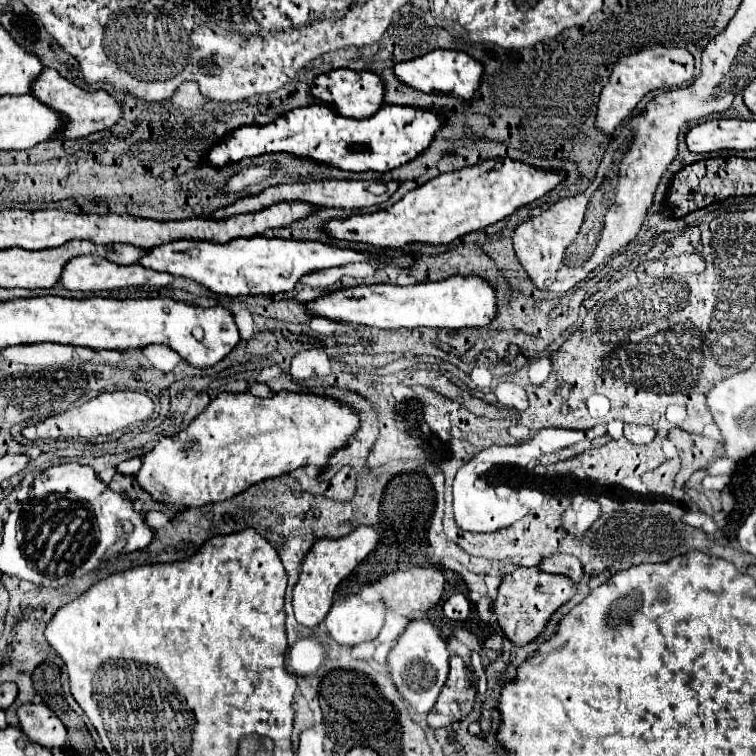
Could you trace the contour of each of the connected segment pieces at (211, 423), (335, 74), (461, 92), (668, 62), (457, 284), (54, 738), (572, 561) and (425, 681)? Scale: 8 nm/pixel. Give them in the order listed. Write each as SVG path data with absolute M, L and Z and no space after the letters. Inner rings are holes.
M282 390L270 398L256 398L250 392L222 392L202 410L198 418L190 422L186 430L176 436L162 438L152 452L142 458L142 468L136 474L136 482L156 500L176 504L180 508L222 502L244 492L248 486L262 482L264 478L276 478L300 466L322 468L334 450L346 446L356 428L360 428L360 418L356 412L352 412L348 404L328 400L328 396Z
M338 68L332 70L328 74L320 74L316 76L314 84L312 84L312 94L334 106L334 110L342 116L350 116L350 118L368 118L374 116L380 106L384 104L384 80L370 70L350 70L350 68Z
M432 50L420 58L398 62L394 66L394 72L404 84L408 84L416 90L422 90L422 92L440 90L440 92L470 100L474 96L474 92L480 88L484 64L478 64L478 60L472 60L472 56L468 56L466 52L460 52L460 50Z
M650 46L630 56L622 56L614 66L608 84L600 92L596 126L604 132L614 132L636 108L636 104L650 92L668 86L682 86L686 80L694 76L694 56L686 48L666 48L666 46Z
M452 276L442 282L422 282L414 286L352 286L328 292L312 302L306 302L310 316L322 316L336 322L362 324L372 328L480 328L496 314L492 286L478 276Z
M22 704L18 708L22 732L36 744L56 748L66 744L66 728L46 704Z
M556 552L556 554L548 556L546 560L542 560L540 570L550 572L550 574L564 574L564 576L568 576L574 582L580 582L582 576L584 576L582 562L576 556L560 554L560 552Z
M412 620L404 634L398 638L388 658L390 672L398 692L420 714L428 714L434 708L438 694L448 678L448 662L450 662L448 646L444 638L434 630L430 620Z

